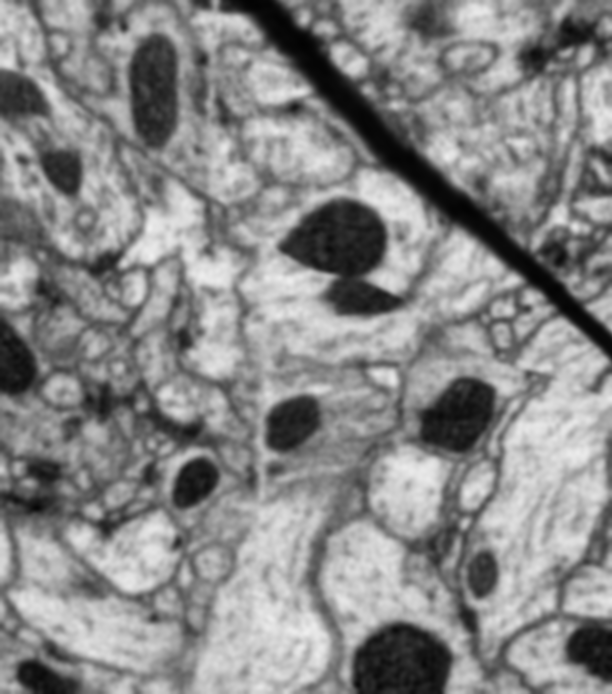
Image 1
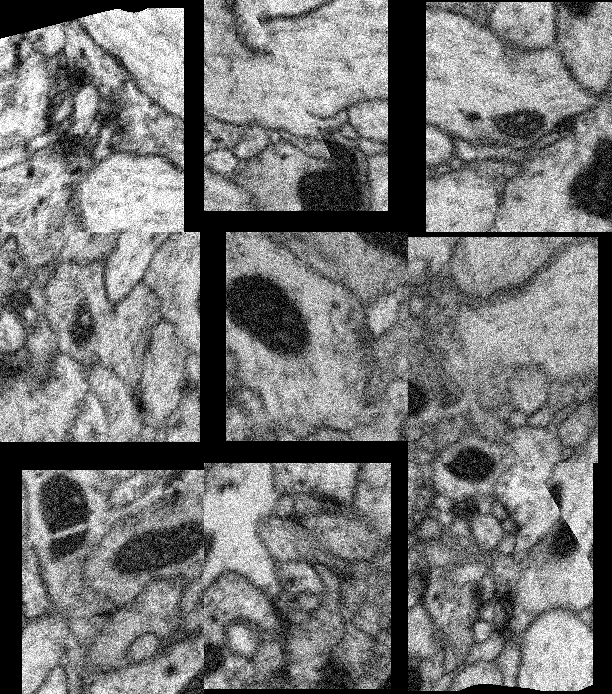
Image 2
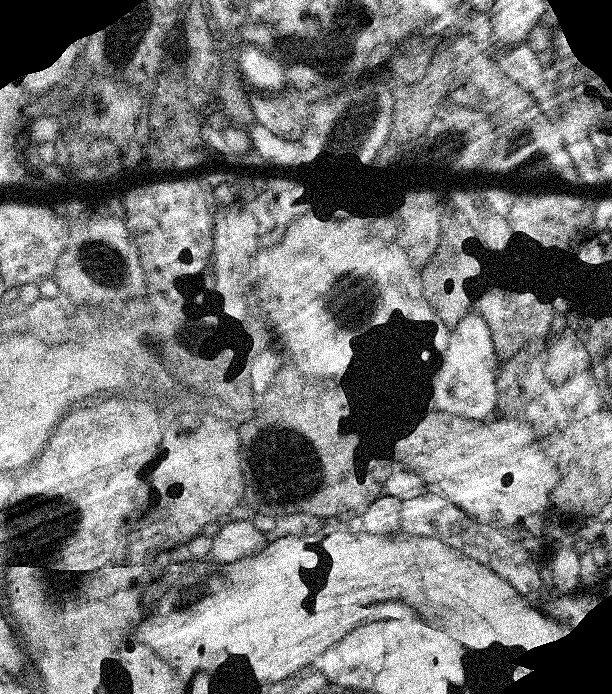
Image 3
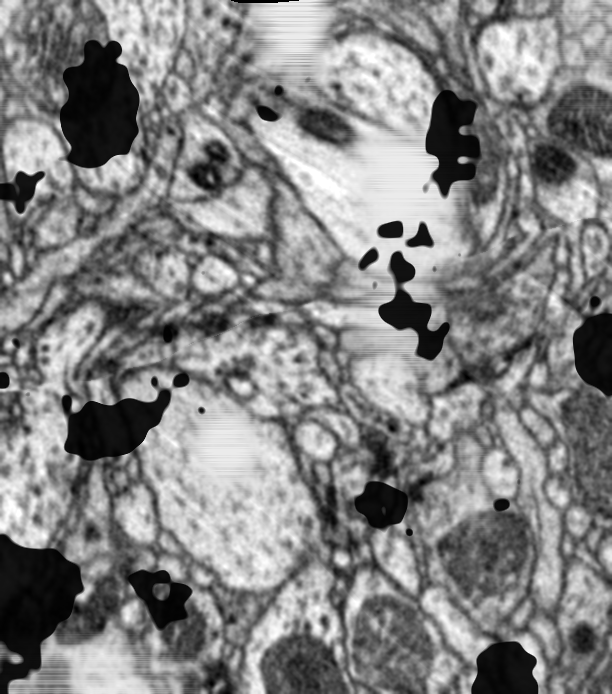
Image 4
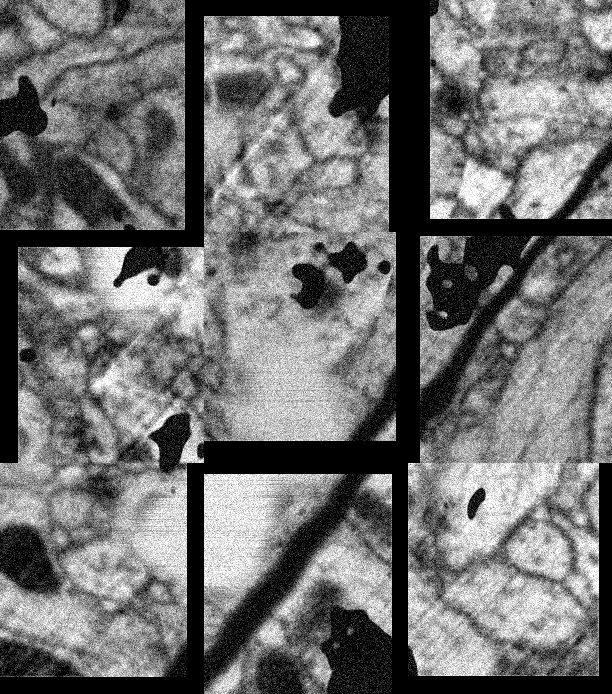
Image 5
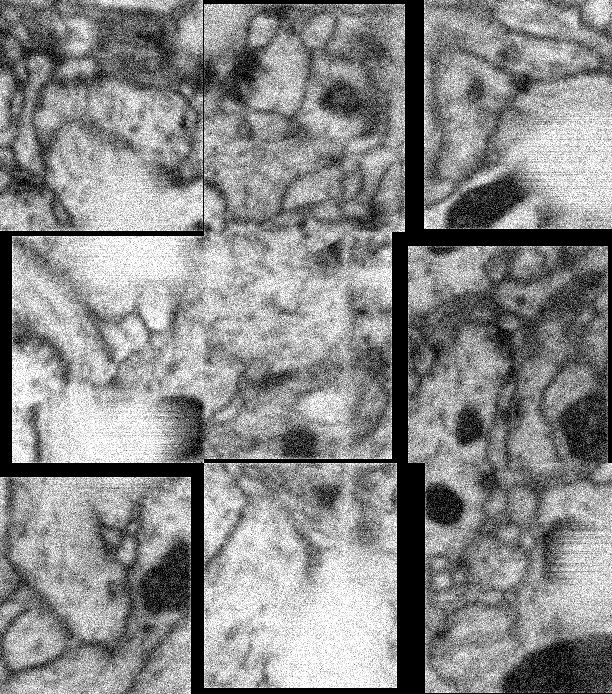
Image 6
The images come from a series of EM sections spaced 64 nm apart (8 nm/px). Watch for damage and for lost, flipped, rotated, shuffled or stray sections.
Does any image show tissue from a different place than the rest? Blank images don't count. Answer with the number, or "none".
4

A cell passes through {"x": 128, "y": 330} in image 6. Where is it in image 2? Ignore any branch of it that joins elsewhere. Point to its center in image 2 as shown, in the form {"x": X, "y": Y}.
{"x": 254, "y": 140}

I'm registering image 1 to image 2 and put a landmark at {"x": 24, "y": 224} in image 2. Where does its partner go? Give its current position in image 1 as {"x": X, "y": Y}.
{"x": 488, "y": 124}

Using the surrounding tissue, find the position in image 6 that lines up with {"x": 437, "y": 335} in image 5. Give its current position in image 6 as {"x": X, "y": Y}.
{"x": 193, "y": 353}

